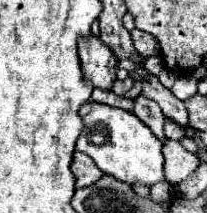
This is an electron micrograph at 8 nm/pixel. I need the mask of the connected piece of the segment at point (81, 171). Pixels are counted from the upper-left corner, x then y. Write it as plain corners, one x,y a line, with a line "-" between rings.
75,152
71,170
73,170
75,178
77,178
77,182
75,182
77,188
87,188
87,186
95,184
103,176
101,170
97,170
97,166
93,166
93,160
89,160
89,156
85,156
81,152

